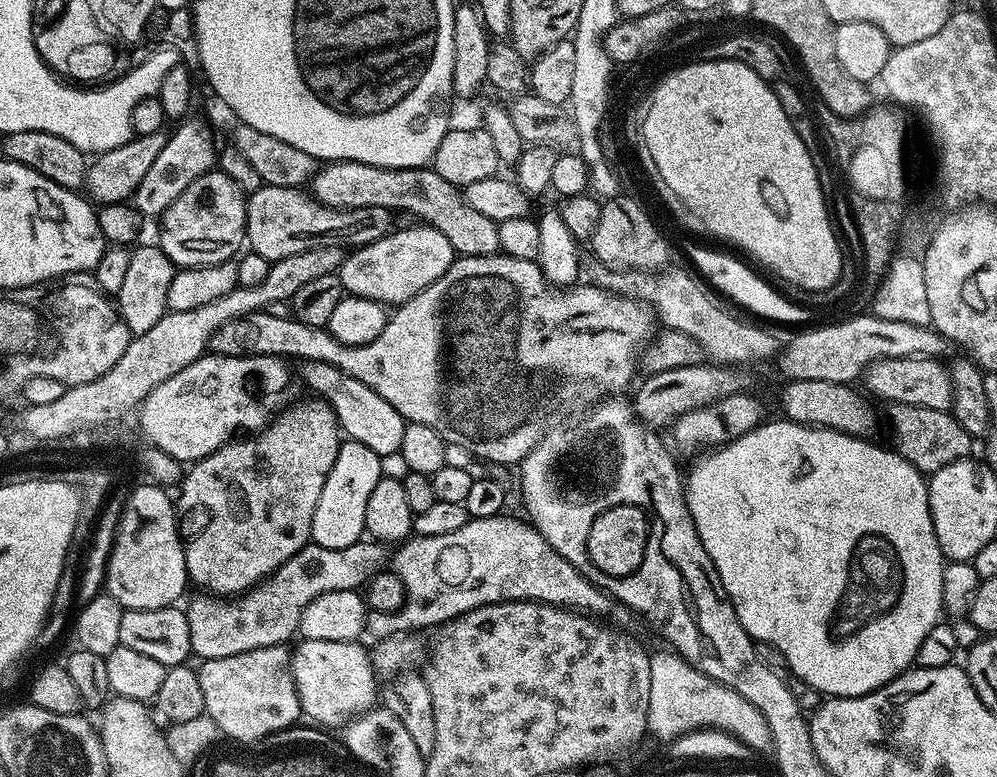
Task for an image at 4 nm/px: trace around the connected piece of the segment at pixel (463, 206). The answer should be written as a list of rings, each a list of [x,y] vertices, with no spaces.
[[[353,160],[328,162],[310,181],[311,195],[331,208],[382,206],[393,214],[409,212],[417,221],[429,224],[449,241],[460,256],[494,256],[500,252],[497,221],[474,210],[456,185],[446,182],[430,166],[423,168],[383,168]]]

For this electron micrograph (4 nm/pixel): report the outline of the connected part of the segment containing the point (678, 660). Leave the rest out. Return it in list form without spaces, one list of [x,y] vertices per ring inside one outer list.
[[[671,650],[665,652],[652,652],[650,656],[650,683],[652,687],[652,727],[662,736],[673,736],[676,732],[683,731],[684,728],[695,727],[699,724],[720,724],[720,727],[731,728],[737,735],[743,735],[752,744],[761,745],[767,740],[767,729],[764,723],[767,722],[762,713],[753,704],[746,702],[742,694],[730,690],[725,684],[719,684],[716,680],[710,679],[706,674],[702,674],[688,664],[682,657],[676,655]]]

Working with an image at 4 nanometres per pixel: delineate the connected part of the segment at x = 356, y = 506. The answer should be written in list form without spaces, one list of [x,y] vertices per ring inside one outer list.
[[[348,438],[341,443],[338,458],[334,458],[330,474],[326,474],[326,486],[322,486],[318,506],[314,506],[311,543],[330,550],[342,550],[351,544],[361,543],[365,535],[366,502],[370,502],[370,494],[382,478],[380,459],[378,453],[362,442]]]

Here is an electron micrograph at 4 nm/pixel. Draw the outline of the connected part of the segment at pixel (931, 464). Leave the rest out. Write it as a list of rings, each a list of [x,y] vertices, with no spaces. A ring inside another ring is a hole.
[[[888,404],[888,420],[892,423],[892,436],[896,439],[895,451],[905,456],[919,472],[931,474],[950,466],[950,462],[967,460],[973,455],[974,438],[958,426],[951,411],[930,410],[926,406]]]

